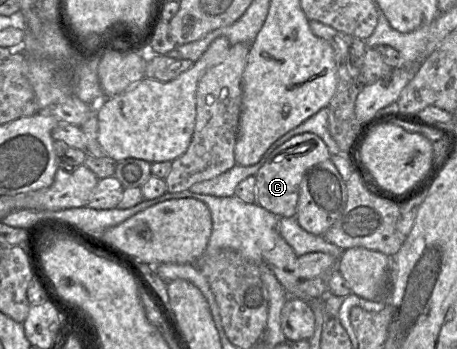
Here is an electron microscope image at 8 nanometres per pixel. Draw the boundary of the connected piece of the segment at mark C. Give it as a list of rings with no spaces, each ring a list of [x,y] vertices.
[[[314,133],[293,136],[277,147],[255,175],[256,203],[279,217],[296,217],[299,188],[306,171],[314,165],[331,159],[324,141]]]

